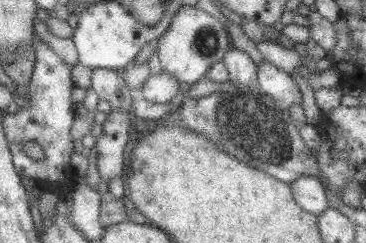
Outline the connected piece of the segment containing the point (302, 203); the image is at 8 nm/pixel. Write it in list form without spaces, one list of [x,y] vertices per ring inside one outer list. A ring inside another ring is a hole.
[[[299,177],[290,184],[290,187],[297,204],[307,212],[318,217],[329,207],[329,199],[325,194],[325,188],[317,177]]]

